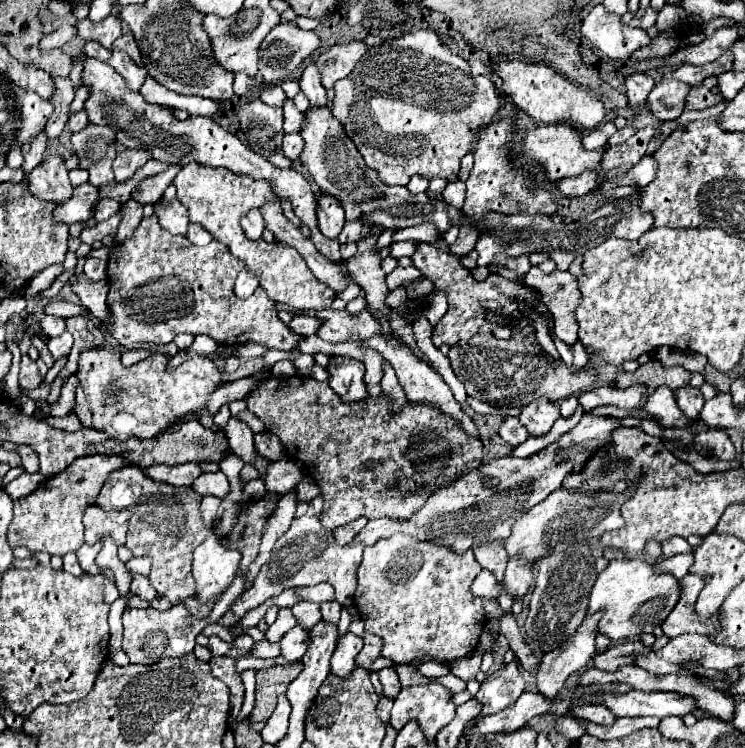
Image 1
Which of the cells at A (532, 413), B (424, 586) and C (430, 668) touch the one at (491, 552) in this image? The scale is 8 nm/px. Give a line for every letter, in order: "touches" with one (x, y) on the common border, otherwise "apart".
A: apart
B: touches (477, 561)
C: apart

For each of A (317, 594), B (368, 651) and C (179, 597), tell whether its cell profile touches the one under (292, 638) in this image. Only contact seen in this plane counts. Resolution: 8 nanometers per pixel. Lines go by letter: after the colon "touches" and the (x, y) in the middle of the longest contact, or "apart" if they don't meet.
A: apart
B: apart
C: apart

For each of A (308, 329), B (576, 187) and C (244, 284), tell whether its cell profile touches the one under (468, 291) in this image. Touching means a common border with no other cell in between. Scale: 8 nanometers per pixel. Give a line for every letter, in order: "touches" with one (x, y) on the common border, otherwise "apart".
A: apart
B: apart
C: apart

